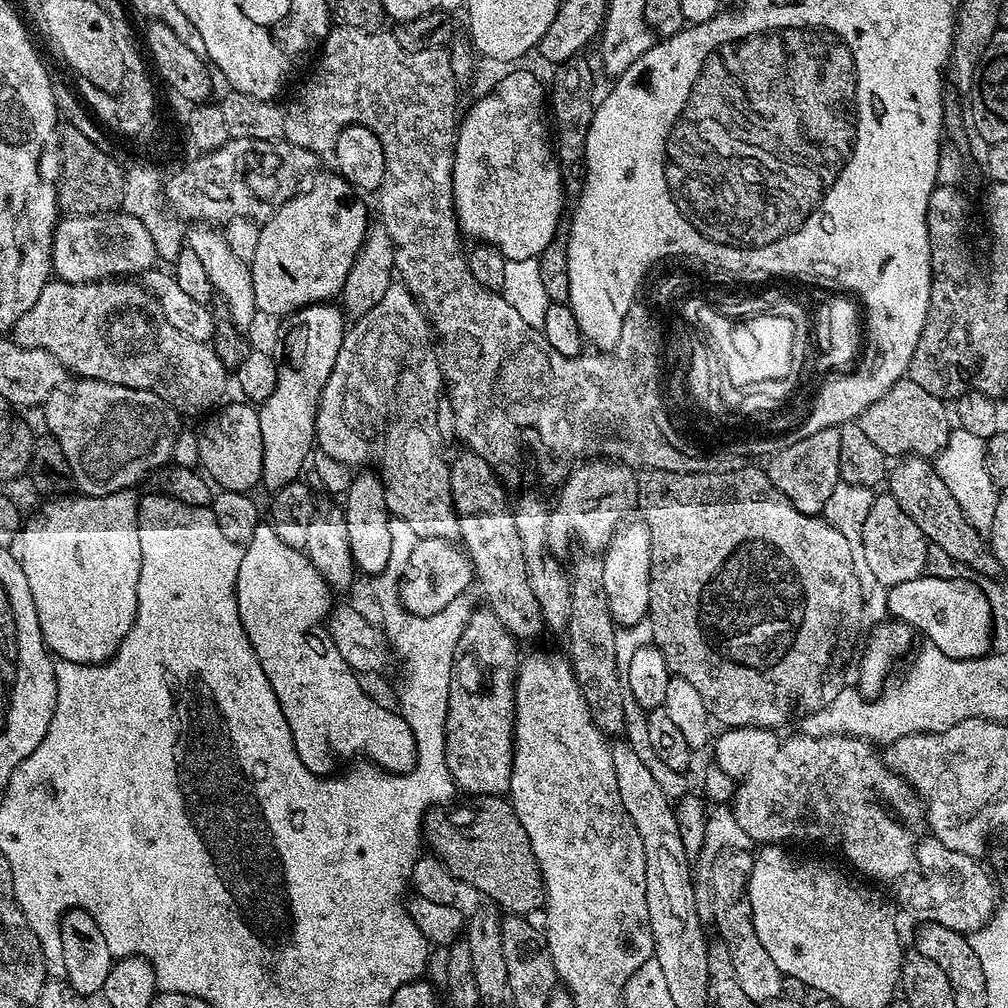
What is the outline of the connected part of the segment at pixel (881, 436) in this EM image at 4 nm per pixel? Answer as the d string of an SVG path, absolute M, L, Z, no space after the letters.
M907 378L890 386L874 406L866 406L866 410L858 418L862 431L870 437L870 442L882 450L885 457L903 458L906 456L922 456L934 458L946 446L950 431L950 408L945 401L934 394L922 390L918 382Z

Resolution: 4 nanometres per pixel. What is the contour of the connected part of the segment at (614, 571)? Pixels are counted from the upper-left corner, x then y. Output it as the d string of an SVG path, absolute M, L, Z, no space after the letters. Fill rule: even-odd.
M643 519L621 524L603 549L602 559L602 587L608 595L612 623L620 628L633 628L647 617L650 602L650 532Z

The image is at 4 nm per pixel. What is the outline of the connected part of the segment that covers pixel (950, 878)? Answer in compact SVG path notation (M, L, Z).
M924 838L917 843L916 858L919 867L928 871L928 877L925 880L908 878L899 885L900 904L910 915L917 916L917 921L938 922L965 934L976 932L987 923L998 908L998 888L989 869L980 865L977 857L950 850L950 846L935 838Z

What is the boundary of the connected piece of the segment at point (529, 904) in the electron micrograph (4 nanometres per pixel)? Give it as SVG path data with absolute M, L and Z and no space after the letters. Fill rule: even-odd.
M503 795L497 796L477 796L475 798L469 799L469 804L464 804L461 808L456 808L453 812L444 812L448 810L432 810L429 811L428 815L424 817L424 835L423 839L426 841L430 847L431 855L440 857L440 861L448 867L450 874L455 876L457 881L461 885L473 884L478 891L484 896L489 896L491 903L495 905L497 909L503 910L508 914L515 914L522 917L527 917L528 912L539 913L541 911L542 905L545 903L546 897L544 895L544 879L540 873L540 867L538 862L534 858L534 850L530 850L530 838L526 838L526 830L522 830L522 822L518 822L518 814L512 808L511 799L505 798Z

